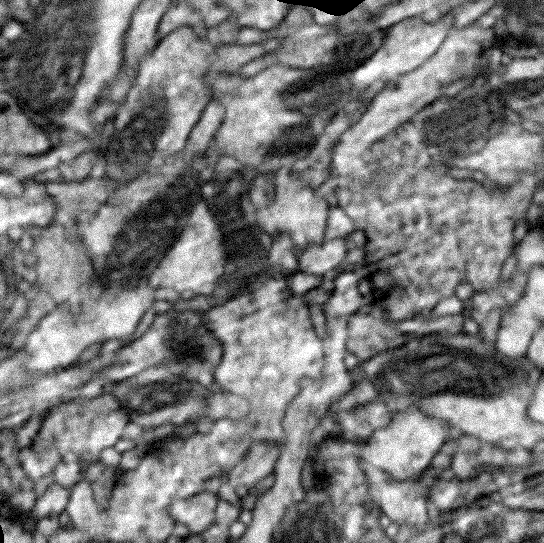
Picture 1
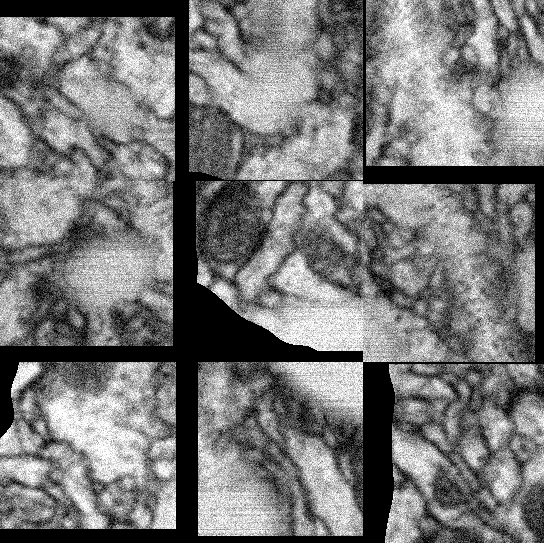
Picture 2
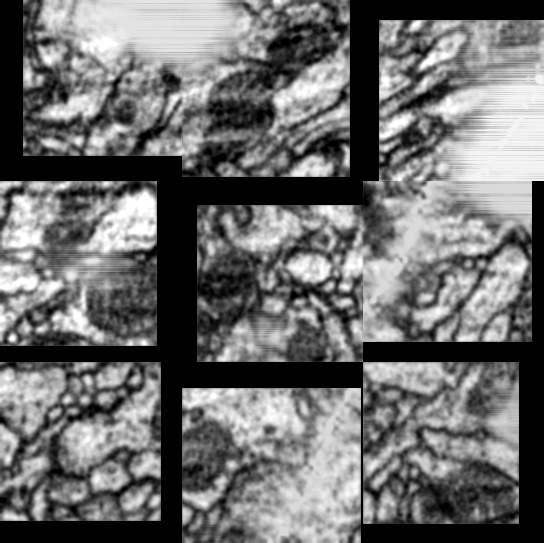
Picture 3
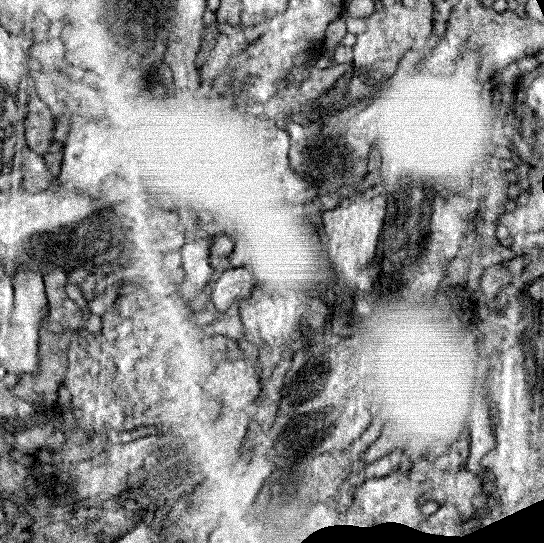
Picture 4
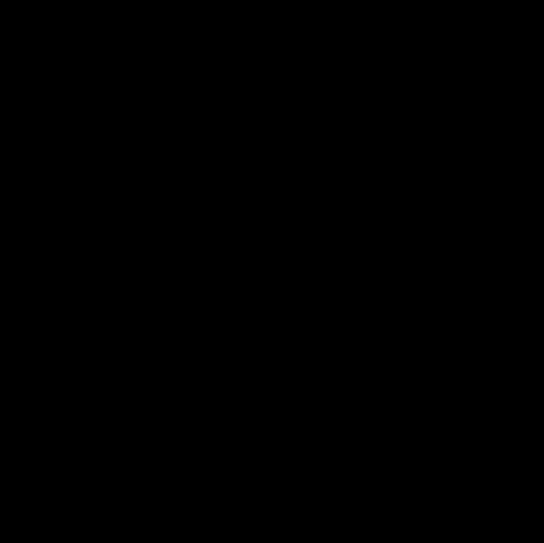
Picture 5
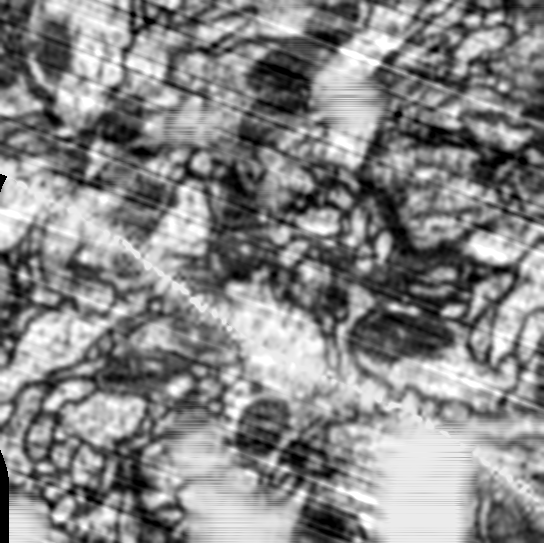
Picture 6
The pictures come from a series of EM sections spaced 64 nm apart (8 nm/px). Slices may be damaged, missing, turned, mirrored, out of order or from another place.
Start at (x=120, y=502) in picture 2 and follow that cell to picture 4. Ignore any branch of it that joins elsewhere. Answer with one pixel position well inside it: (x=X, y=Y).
(x=52, y=155)

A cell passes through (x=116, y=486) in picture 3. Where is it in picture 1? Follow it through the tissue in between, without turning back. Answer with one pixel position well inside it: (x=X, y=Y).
(x=199, y=513)

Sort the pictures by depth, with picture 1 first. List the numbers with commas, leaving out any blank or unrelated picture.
1, 4, 6, 3, 2

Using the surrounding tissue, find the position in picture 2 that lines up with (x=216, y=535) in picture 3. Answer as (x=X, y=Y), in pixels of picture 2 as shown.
(x=479, y=523)

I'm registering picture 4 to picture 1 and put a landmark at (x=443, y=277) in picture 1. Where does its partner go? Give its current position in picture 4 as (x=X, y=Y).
(x=119, y=329)

